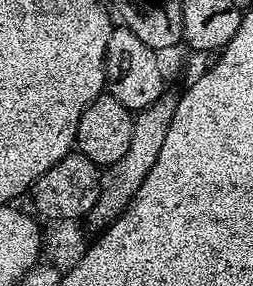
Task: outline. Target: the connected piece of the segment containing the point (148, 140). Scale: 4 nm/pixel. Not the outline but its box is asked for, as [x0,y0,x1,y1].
[90,92,179,223]

